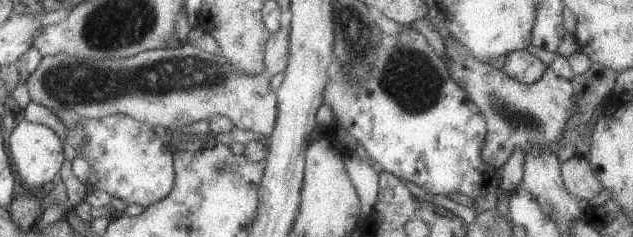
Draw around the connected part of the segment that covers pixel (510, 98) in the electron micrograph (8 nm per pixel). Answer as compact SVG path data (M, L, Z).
M444 38L443 43L446 52L443 61L450 78L474 101L484 118L486 134L480 158L486 166L502 166L514 148L524 151L538 144L539 140L546 144L556 142L562 136L566 120L576 112L574 92L569 80L556 76L554 70L547 66L540 80L524 84L510 78L502 69L478 62L458 40Z

